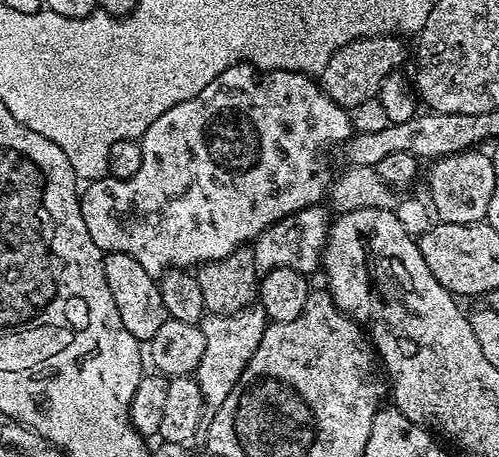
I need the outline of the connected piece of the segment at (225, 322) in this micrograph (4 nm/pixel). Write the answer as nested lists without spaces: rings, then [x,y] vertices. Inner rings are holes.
[[[255,303],[235,313],[211,313],[203,316],[200,324],[204,331],[204,355],[192,376],[200,387],[200,395],[207,410],[213,411],[220,407],[220,403],[224,403],[224,399],[228,399],[232,387],[236,387],[236,379],[244,375],[248,359],[256,355],[256,347],[260,347],[268,318],[262,304]]]

